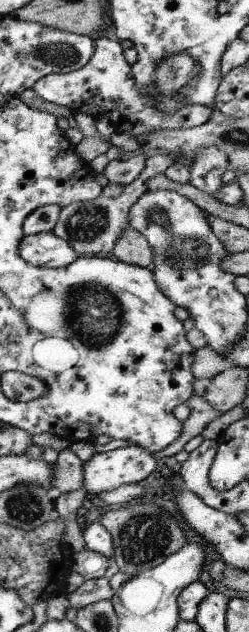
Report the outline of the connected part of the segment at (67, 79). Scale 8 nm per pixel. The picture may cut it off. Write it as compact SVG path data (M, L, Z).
M105 37L96 38L92 42L97 45L90 60L82 68L68 73L54 73L38 78L31 88L35 95L40 96L42 100L59 104L74 112L83 110L84 114L90 115L95 120L107 117L116 131L124 129L127 136L136 140L141 146L144 144L146 136L156 130L194 128L204 124L211 116L213 108L202 105L182 106L170 117L160 114L154 108L155 100L148 100L148 94L144 96L138 92L130 74L130 65L122 56L120 43L114 43L114 40Z

